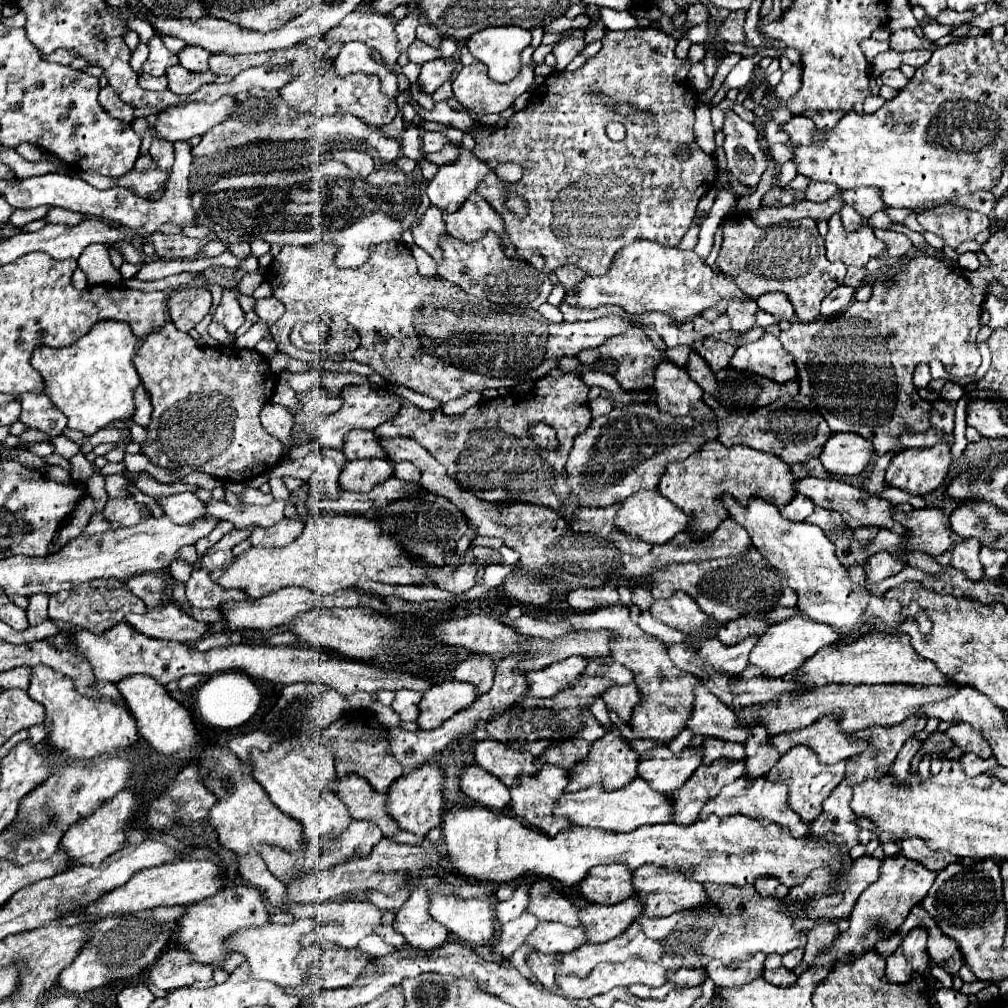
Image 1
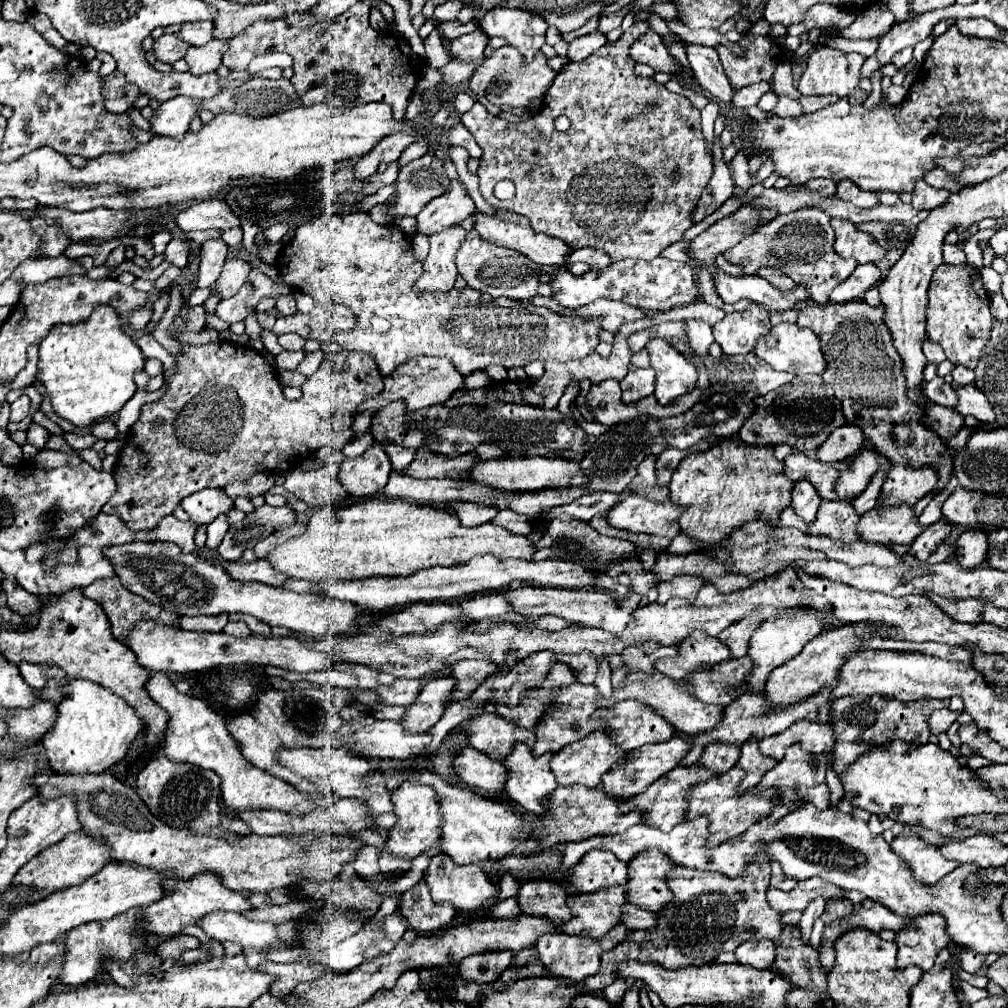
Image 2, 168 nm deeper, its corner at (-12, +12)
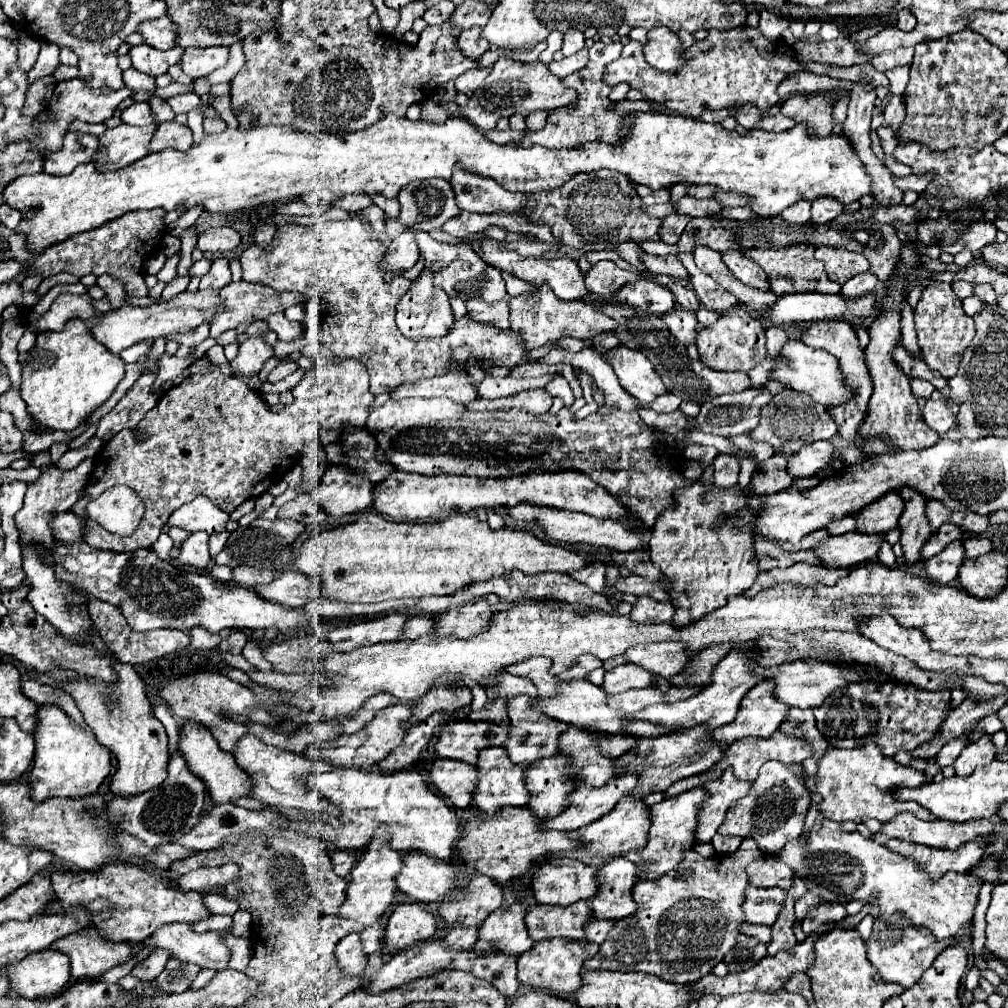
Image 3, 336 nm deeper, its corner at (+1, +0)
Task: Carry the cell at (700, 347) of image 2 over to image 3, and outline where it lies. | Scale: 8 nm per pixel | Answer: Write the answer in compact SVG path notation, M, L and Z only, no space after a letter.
M672 310L668 314L662 316L664 324L668 326L668 330L682 342L682 344L692 344L696 342L696 316L688 310Z

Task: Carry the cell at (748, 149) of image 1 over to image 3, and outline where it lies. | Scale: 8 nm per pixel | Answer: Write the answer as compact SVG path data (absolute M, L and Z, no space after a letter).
M654 26L648 30L648 42L644 46L644 58L650 66L660 70L674 70L682 64L684 48L676 34L666 26Z

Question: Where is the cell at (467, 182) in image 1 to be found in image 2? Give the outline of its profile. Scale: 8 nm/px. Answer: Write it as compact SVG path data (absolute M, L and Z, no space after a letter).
M451 180L451 186L445 194L431 200L421 214L417 216L417 230L423 234L441 232L451 224L463 222L467 216L475 212L475 204L467 192L467 188L459 180Z

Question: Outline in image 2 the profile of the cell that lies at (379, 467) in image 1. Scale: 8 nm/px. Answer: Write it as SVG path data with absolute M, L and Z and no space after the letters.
M373 444L373 446L367 448L361 456L357 456L357 458L353 458L353 460L345 458L345 460L341 462L339 482L343 484L343 488L345 488L353 498L367 498L367 496L379 494L381 488L385 488L391 470L393 470L393 468L391 468L391 460L389 460L387 452L385 452L379 444Z

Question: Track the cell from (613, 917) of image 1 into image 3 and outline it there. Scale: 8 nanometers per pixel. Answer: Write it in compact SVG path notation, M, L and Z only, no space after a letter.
M578 900L570 906L530 906L526 910L524 922L528 934L534 942L546 938L566 938L566 940L586 940L584 924L590 918L590 902Z

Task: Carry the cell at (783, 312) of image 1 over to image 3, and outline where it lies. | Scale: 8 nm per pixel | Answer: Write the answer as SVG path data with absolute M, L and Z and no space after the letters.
M742 250L722 252L722 262L740 282L750 284L754 288L766 288L766 272L754 260L750 260Z

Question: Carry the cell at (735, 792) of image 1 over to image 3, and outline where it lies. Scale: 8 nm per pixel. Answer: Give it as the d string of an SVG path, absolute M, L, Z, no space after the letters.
M694 788L688 792L682 792L674 798L664 798L662 802L650 806L650 830L648 830L648 844L644 850L640 850L642 862L646 864L644 868L638 870L638 878L646 880L658 880L664 876L668 870L678 866L678 860L682 860L682 852L692 848L694 842L694 828L698 822L698 808L704 802L706 794L702 788Z

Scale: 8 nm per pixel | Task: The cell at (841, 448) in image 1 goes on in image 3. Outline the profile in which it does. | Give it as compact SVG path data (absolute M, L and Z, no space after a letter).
M830 442L804 444L798 452L788 456L786 470L794 478L810 478L824 470L826 464L834 460L834 448Z

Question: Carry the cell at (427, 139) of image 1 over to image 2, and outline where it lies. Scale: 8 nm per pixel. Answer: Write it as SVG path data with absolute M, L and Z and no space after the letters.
M463 124L451 126L451 128L447 130L447 140L449 140L449 144L453 144L453 146L463 146L463 148L467 148L469 156L473 156L473 158L479 158L479 156L481 156L481 148L477 146L475 138L471 136L471 132L469 132Z

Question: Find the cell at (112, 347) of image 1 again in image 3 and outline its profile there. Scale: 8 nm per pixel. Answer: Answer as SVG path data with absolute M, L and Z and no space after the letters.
M72 318L60 332L38 332L32 350L18 356L22 364L22 400L28 404L32 420L50 430L74 430L78 424L104 404L118 382L124 378L124 360L98 344L84 320Z

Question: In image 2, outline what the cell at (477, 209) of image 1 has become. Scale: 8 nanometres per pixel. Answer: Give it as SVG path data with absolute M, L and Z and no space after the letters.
M497 210L497 214L491 218L489 214L483 214L483 212L475 212L475 224L473 224L473 230L483 236L487 242L491 244L497 244L497 246L507 246L507 248L513 248L521 254L525 254L529 260L533 260L535 264L539 266L565 266L565 256L571 252L561 240L555 240L551 236L543 236L543 234L537 234L533 232L527 216L521 216L521 214L515 214L515 212L509 212L509 210Z

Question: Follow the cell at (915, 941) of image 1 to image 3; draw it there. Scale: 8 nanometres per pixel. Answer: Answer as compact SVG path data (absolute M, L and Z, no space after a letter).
M898 912L886 918L878 916L874 920L874 928L868 938L868 960L878 968L886 982L896 982L902 988L910 988L930 968L934 958L952 944L954 940L936 940L928 928L910 924L910 920Z

